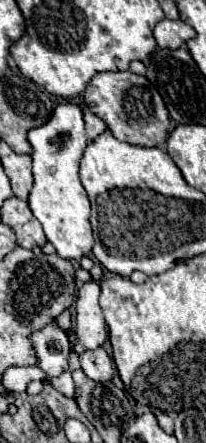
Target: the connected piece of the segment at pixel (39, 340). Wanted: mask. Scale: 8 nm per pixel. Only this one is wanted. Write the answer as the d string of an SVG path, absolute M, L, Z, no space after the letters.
M51 323L41 331L35 331L31 335L31 341L37 351L37 367L41 367L47 375L61 375L63 371L67 371L71 349L67 333L63 329Z

